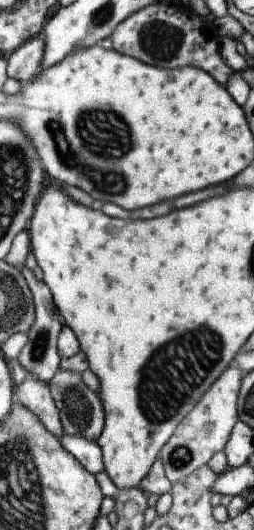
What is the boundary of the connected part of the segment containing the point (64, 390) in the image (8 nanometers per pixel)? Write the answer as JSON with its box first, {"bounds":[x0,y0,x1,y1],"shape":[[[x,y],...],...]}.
{"bounds":[49,370,107,442],"shape":[[[57,370],[57,376],[49,384],[55,394],[55,402],[61,412],[61,422],[65,432],[99,442],[99,438],[103,436],[103,430],[107,428],[107,410],[103,406],[103,398],[95,390],[91,390],[91,386],[87,386],[87,382],[83,380],[83,374],[71,372],[71,370]]]}

